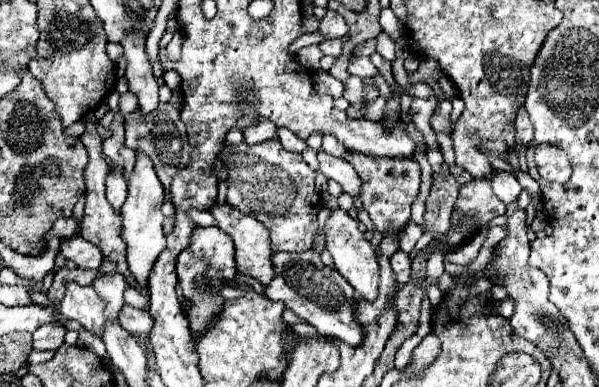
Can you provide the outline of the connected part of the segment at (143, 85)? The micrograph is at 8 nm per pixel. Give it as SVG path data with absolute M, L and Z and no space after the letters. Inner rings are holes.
M130 33L126 35L122 47L126 57L126 79L128 91L138 97L138 109L142 115L152 113L158 107L158 83L152 75L150 61L144 49L146 35L144 33Z

